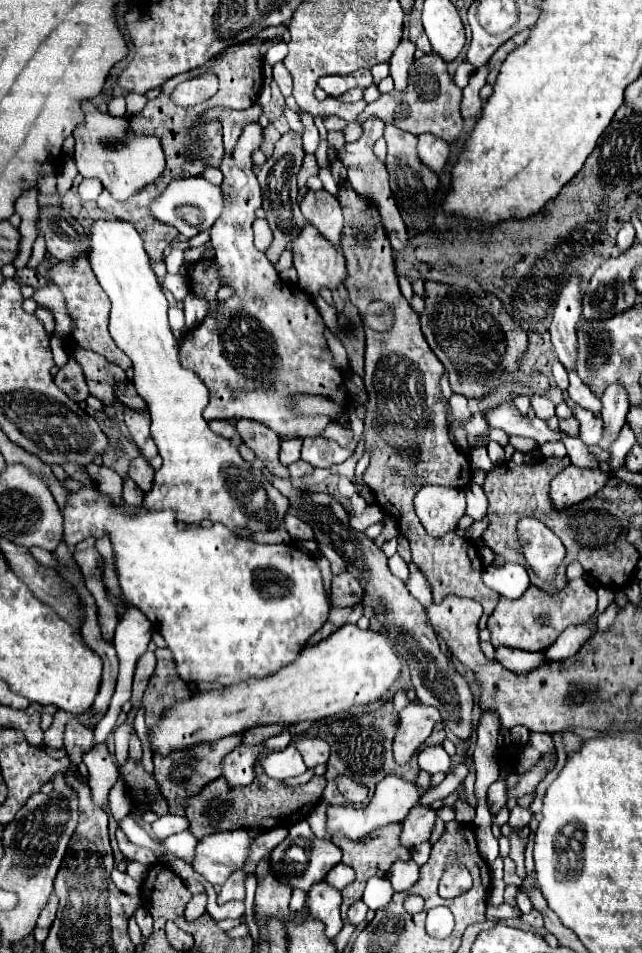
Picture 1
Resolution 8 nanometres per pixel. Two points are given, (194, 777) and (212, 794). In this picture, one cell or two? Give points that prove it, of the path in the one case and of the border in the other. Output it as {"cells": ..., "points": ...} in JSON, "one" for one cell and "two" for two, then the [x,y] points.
{"cells":"two","points":[[184,816],[184,800],[189,795],[201,792],[205,785],[222,776]]}

